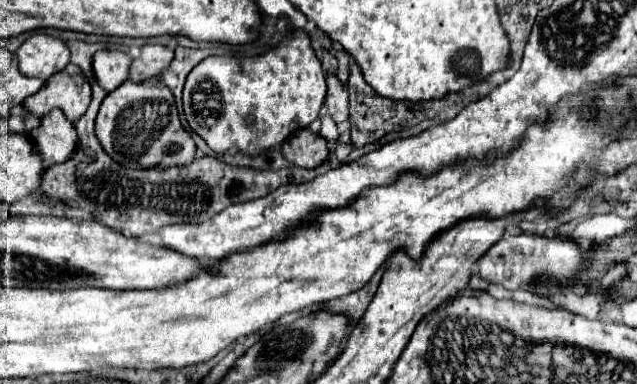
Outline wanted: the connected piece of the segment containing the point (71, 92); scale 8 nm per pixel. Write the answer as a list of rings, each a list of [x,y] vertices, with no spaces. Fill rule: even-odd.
[[[69,64],[65,66],[65,70],[51,76],[37,94],[25,98],[23,106],[39,118],[49,114],[53,108],[59,108],[71,122],[75,122],[85,114],[89,102],[91,102],[89,82],[85,80],[77,66]]]

